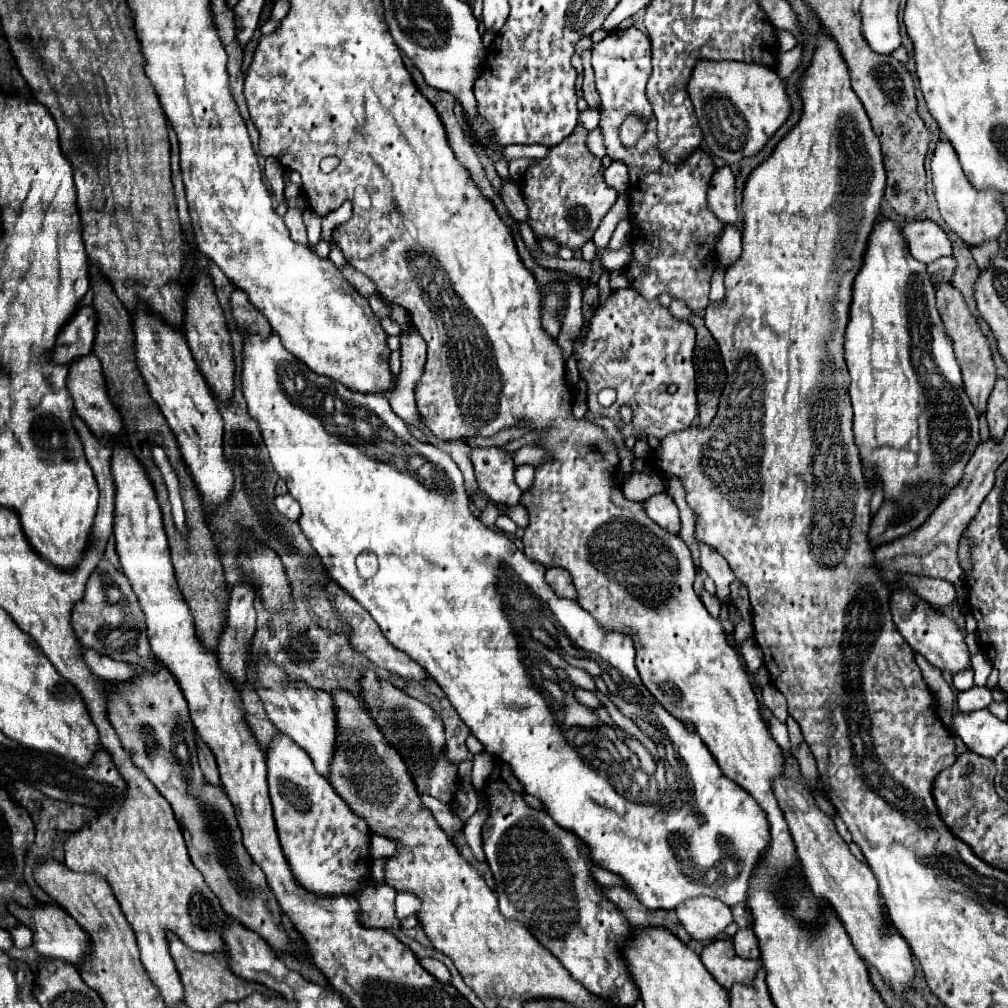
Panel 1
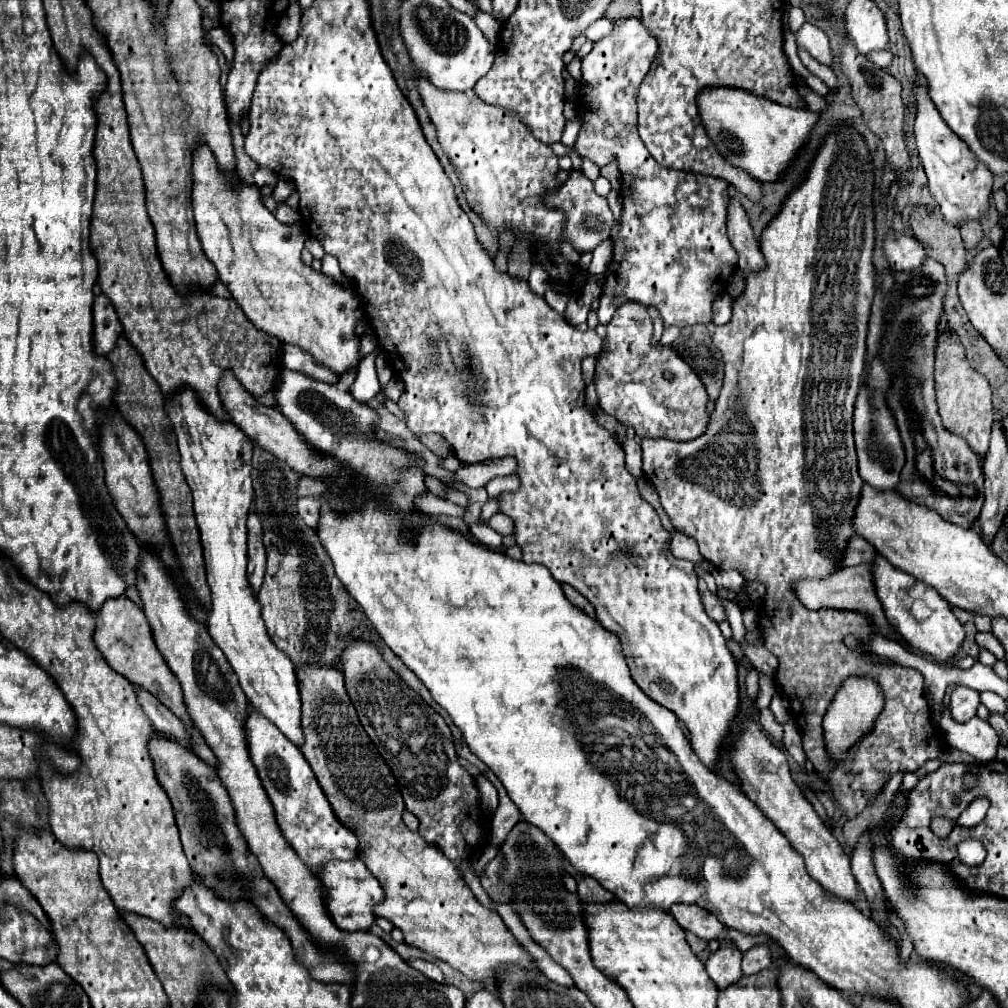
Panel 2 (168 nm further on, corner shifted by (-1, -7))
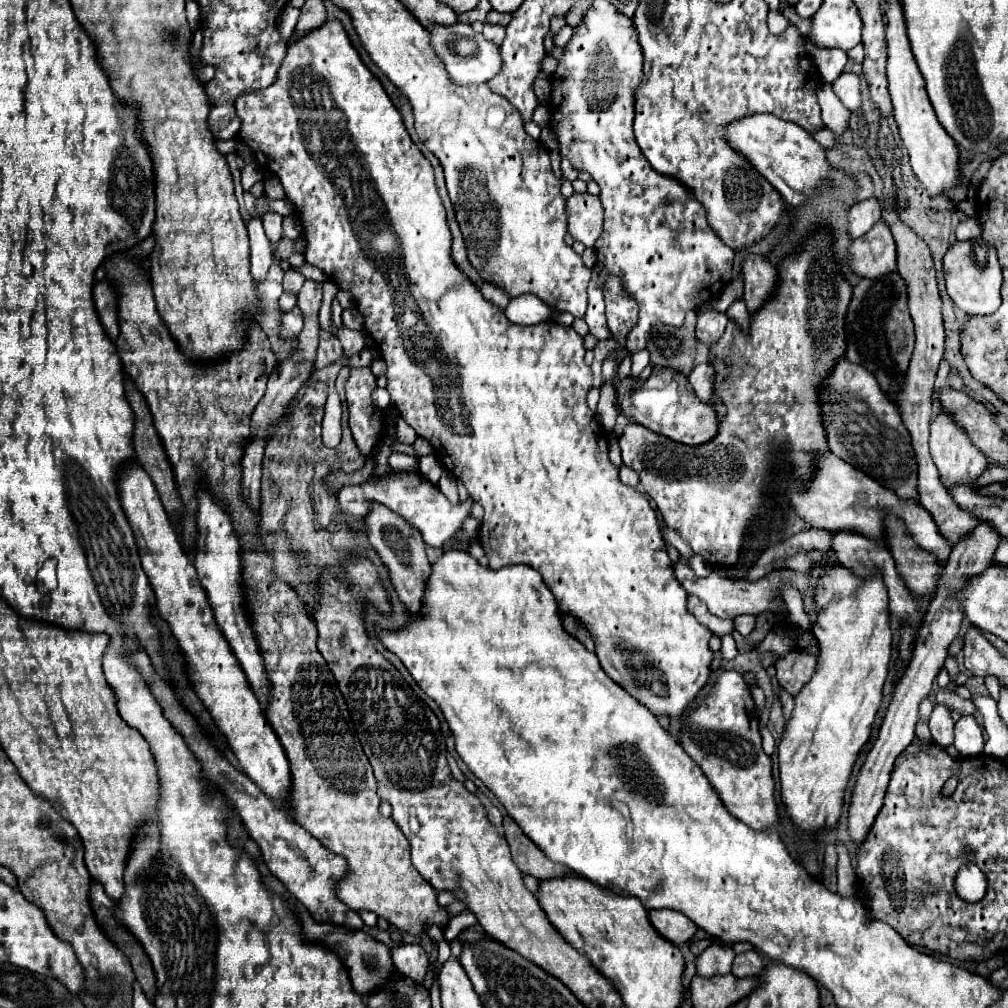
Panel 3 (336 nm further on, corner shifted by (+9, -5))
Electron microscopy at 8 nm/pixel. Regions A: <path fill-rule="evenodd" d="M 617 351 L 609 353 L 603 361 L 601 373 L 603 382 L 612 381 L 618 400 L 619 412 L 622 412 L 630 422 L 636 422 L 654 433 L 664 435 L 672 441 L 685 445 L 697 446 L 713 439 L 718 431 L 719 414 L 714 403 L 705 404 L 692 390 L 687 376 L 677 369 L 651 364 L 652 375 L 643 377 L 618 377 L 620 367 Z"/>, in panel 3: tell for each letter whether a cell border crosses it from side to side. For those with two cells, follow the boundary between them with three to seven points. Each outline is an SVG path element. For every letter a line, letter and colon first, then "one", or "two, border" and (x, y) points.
A: one

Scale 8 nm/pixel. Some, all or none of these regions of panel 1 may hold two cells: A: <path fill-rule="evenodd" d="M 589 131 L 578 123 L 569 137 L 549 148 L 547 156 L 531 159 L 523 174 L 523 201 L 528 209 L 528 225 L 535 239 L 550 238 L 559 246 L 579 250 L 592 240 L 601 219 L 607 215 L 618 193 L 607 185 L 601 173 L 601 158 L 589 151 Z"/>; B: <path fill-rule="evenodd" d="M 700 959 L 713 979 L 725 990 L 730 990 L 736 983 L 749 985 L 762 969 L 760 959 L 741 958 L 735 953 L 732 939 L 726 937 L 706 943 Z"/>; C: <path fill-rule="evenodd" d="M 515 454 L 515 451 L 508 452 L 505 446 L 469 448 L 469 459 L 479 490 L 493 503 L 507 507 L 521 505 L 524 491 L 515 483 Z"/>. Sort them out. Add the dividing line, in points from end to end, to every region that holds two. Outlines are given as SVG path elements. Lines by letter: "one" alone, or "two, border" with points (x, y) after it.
A: one
B: one
C: one

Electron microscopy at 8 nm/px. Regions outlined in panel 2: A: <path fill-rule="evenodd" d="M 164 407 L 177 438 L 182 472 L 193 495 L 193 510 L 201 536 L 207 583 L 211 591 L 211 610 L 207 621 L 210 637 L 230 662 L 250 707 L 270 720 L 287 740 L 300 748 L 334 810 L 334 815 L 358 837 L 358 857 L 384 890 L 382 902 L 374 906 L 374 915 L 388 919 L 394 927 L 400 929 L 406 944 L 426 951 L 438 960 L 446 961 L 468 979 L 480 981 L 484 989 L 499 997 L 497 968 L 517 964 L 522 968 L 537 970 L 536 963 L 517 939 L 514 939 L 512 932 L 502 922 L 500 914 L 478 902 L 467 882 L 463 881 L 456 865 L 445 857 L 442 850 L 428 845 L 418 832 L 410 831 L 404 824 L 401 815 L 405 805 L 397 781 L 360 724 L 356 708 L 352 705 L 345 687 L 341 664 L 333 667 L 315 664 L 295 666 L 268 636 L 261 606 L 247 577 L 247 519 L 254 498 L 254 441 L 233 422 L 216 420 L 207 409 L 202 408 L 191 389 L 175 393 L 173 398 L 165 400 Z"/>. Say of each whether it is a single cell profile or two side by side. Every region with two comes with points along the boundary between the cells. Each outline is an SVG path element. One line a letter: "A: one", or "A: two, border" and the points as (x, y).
A: two, border (295, 666), (301, 704), (300, 724), (302, 742), (300, 748)

